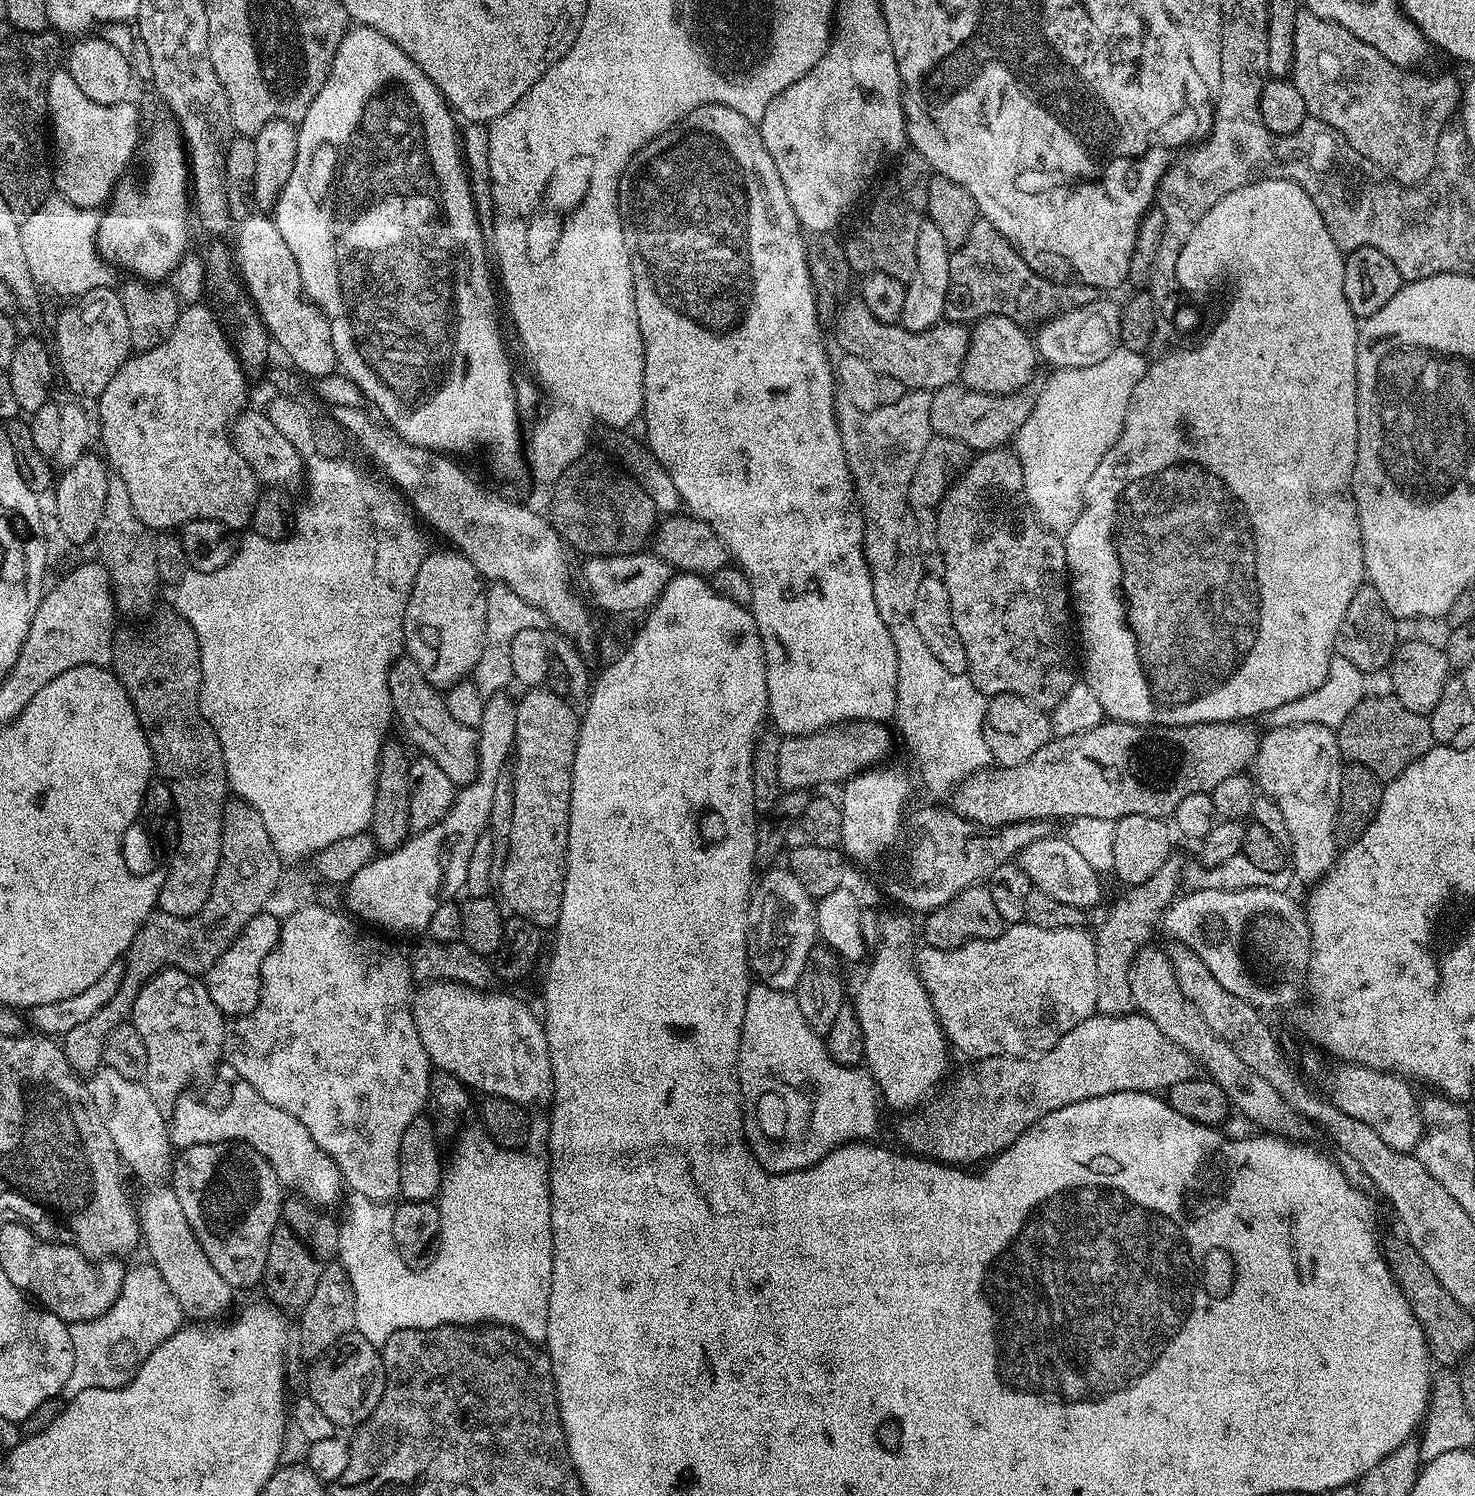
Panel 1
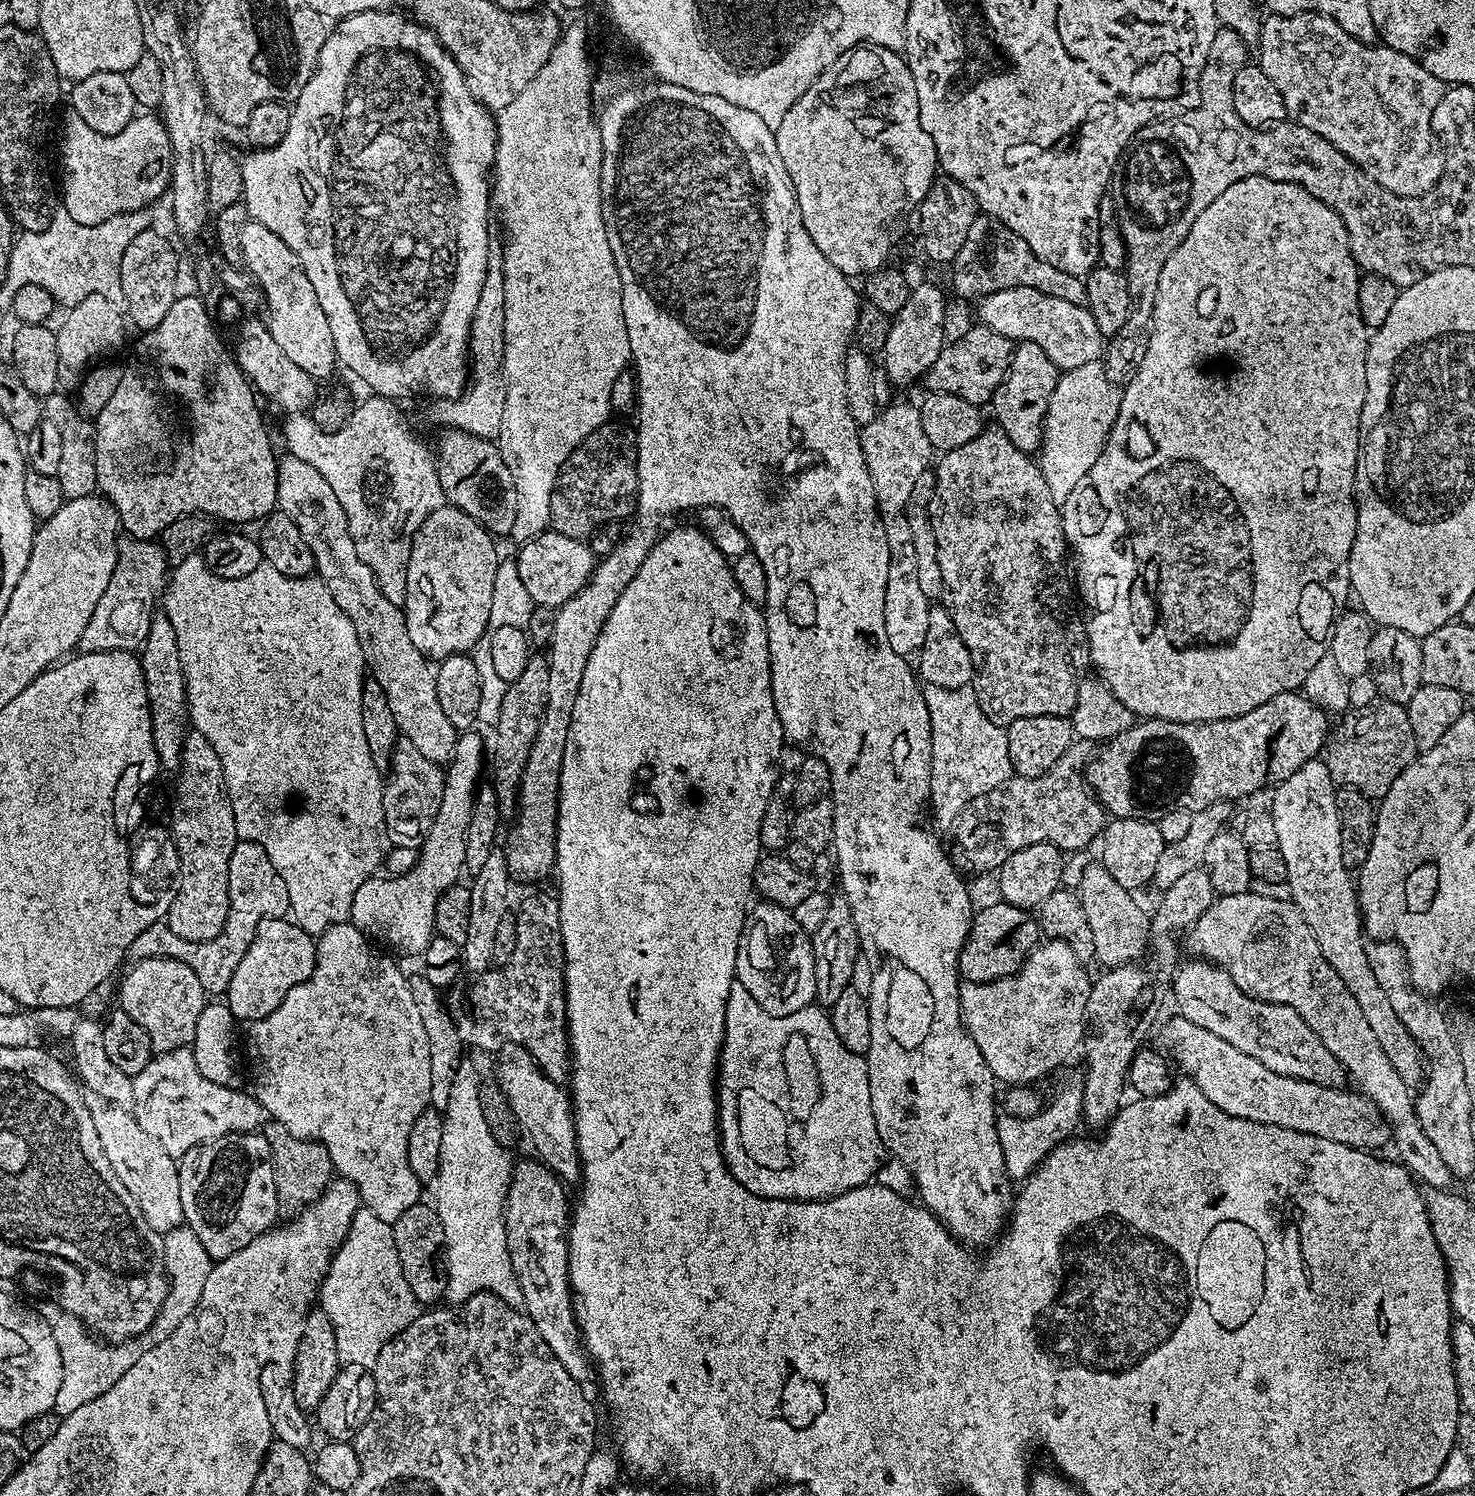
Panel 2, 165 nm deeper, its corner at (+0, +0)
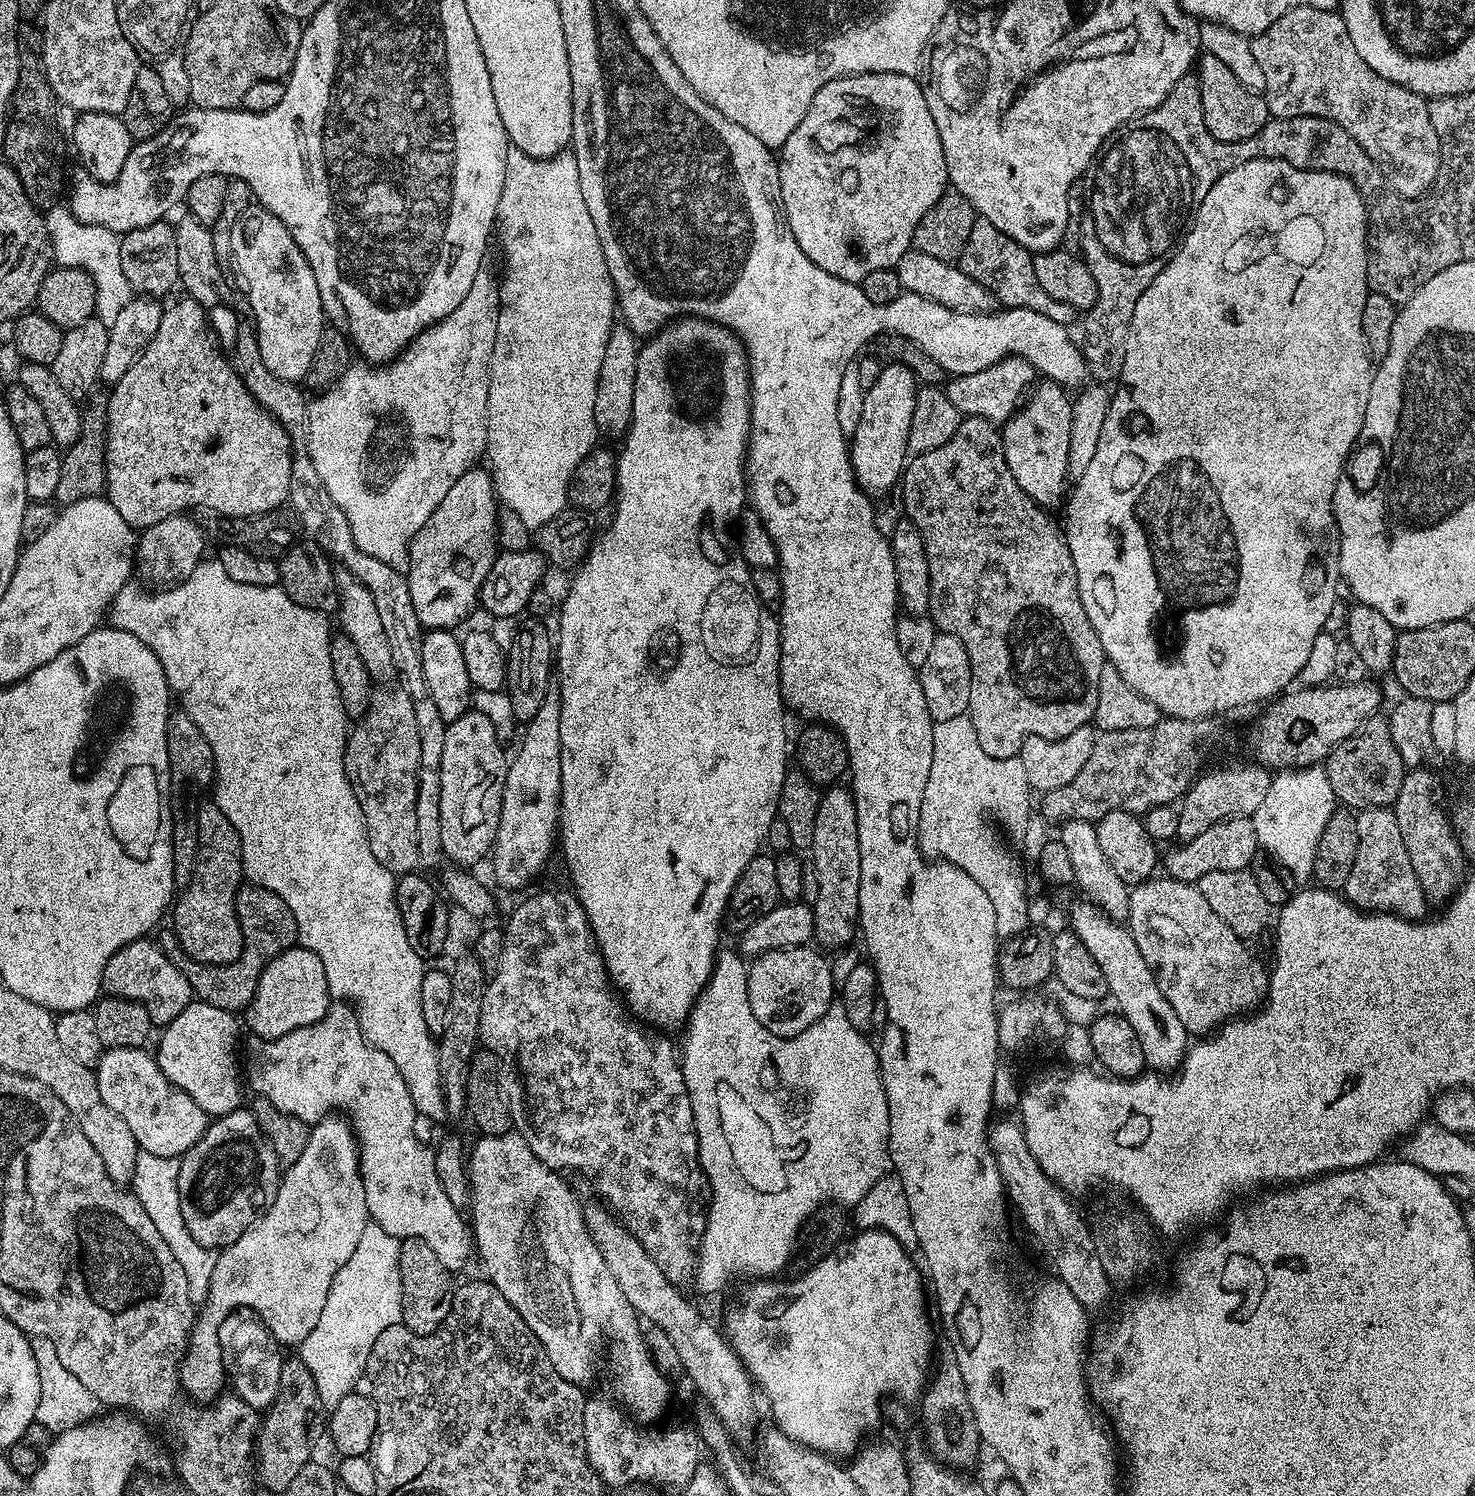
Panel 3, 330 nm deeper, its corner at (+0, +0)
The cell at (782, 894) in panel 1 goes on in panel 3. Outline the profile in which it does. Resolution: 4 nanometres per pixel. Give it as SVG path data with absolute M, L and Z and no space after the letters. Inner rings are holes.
M812 946L779 948L778 950L763 952L748 964L750 1010L754 1010L754 1018L762 1026L766 1026L766 1030L770 1030L770 1034L775 1036L797 1036L802 1034L802 1030L814 1026L814 1022L818 1022L818 1018L822 1018L822 1014L826 1014L826 1010L834 1002L832 966L827 959L823 960L819 954L821 955Z

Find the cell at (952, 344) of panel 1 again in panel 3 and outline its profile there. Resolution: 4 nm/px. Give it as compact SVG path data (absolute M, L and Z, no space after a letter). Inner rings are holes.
M1007 355L994 366L988 366L986 370L978 370L978 374L966 374L965 376L952 376L947 381L947 396L960 411L961 417L977 416L997 426L1003 425L1016 413L1017 408L1025 403L1030 389L1037 383L1038 373L1036 367L1026 358L1015 355Z

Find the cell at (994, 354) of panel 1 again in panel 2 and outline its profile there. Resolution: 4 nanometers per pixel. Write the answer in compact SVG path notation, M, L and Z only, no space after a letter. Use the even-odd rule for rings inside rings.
M1029 340L1015 345L1008 373L1005 374L1004 381L998 386L998 390L994 390L990 409L992 408L992 416L996 419L993 420L995 427L1002 429L1006 438L1010 438L1014 446L1018 446L1018 450L1032 454L1039 449L1044 434L1044 415L1050 406L1050 394L1054 394L1057 375L1058 369L1054 366L1054 362L1050 362L1050 358L1046 358L1042 346L1034 346L1034 342Z

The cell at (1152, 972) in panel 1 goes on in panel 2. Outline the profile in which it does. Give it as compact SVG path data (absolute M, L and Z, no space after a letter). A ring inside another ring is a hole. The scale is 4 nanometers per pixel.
M1099 862L1089 863L1088 868L1082 874L1082 880L1078 887L1078 895L1082 902L1082 910L1086 910L1086 922L1090 922L1090 930L1094 933L1095 959L1104 963L1105 969L1117 968L1119 964L1130 964L1141 959L1145 955L1150 944L1150 916L1144 908L1135 900L1133 893L1127 888L1118 886L1114 878L1110 878L1110 870L1106 870Z

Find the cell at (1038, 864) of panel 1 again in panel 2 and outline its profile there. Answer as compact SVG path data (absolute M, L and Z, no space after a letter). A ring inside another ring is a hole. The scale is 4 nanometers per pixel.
M1250 890L1242 894L1220 896L1213 900L1211 906L1191 924L1187 929L1187 936L1191 955L1226 969L1230 978L1234 978L1234 986L1238 986L1238 990L1250 994L1250 998L1258 998L1262 1002L1274 1002L1298 1010L1306 1026L1310 1026L1310 1030L1318 1034L1322 1046L1326 1046L1326 1050L1330 1050L1330 1054L1338 1058L1338 1062L1350 1077L1351 1083L1353 1080L1356 1083L1353 1085L1365 1096L1371 1098L1387 1118L1394 1144L1396 1140L1397 1154L1395 1155L1399 1157L1404 1167L1421 1185L1429 1184L1427 1186L1429 1189L1444 1190L1449 1187L1448 1180L1453 1179L1452 1171L1448 1169L1446 1162L1442 1162L1442 1157L1438 1154L1438 1146L1434 1146L1422 1130L1416 1113L1413 1089L1406 1082L1402 1082L1398 1070L1394 1070L1390 1058L1386 1058L1382 1046L1378 1046L1378 1038L1374 1038L1374 1030L1370 1030L1370 1025L1362 1014L1362 1006L1354 1002L1342 978L1332 969L1331 964L1326 962L1310 926L1306 924L1306 918L1302 918L1302 914L1291 900L1262 898L1262 894L1254 894Z

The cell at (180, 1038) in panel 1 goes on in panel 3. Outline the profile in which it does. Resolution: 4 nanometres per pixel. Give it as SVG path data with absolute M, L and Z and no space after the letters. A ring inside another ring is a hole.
M145 938L122 946L122 950L118 950L118 954L106 962L102 988L107 995L121 996L146 1006L146 1014L150 1014L153 1025L163 1026L174 1022L174 1018L178 1018L178 1014L182 1014L182 1010L193 1003L194 997L190 982L186 982L186 974L178 970L159 943L152 941L151 944L150 941Z

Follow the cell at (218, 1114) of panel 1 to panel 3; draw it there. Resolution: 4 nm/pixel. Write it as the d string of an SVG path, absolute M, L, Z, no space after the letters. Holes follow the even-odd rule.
M147 1047L143 1048L110 1048L100 1056L98 1063L94 1068L96 1074L96 1085L98 1094L102 1094L102 1102L130 1126L130 1134L134 1134L136 1147L140 1152L149 1152L159 1156L175 1156L177 1158L184 1155L202 1138L210 1123L210 1117L207 1112L203 1112L180 1088L174 1087L162 1074L158 1066L155 1055Z

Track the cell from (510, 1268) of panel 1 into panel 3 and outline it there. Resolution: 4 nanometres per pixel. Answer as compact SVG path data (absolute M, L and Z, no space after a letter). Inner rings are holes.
M368 1223L362 1230L362 1238L358 1238L358 1246L354 1254L350 1254L350 1262L334 1274L334 1282L326 1294L326 1306L322 1306L322 1315L318 1318L318 1326L310 1330L310 1334L298 1346L298 1358L314 1374L314 1386L318 1386L318 1398L322 1398L325 1409L331 1410L346 1398L357 1387L356 1384L364 1376L364 1367L370 1358L370 1350L374 1346L378 1334L386 1330L386 1326L401 1323L402 1286L400 1285L400 1258L394 1254L394 1238L382 1230L382 1226Z

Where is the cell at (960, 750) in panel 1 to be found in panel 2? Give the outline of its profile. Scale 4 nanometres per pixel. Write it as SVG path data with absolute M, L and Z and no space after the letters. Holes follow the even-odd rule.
M927 685L924 688L926 710L930 710L930 734L932 735L932 769L930 770L930 808L942 823L951 825L961 810L974 798L1002 786L1014 775L1008 749L1008 734L1001 725L990 722L978 706L978 698L972 687L943 688Z

